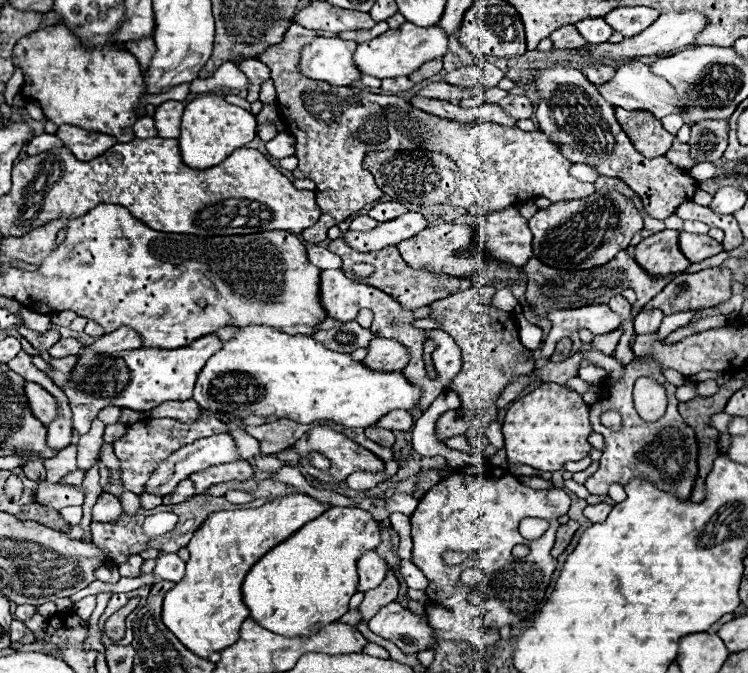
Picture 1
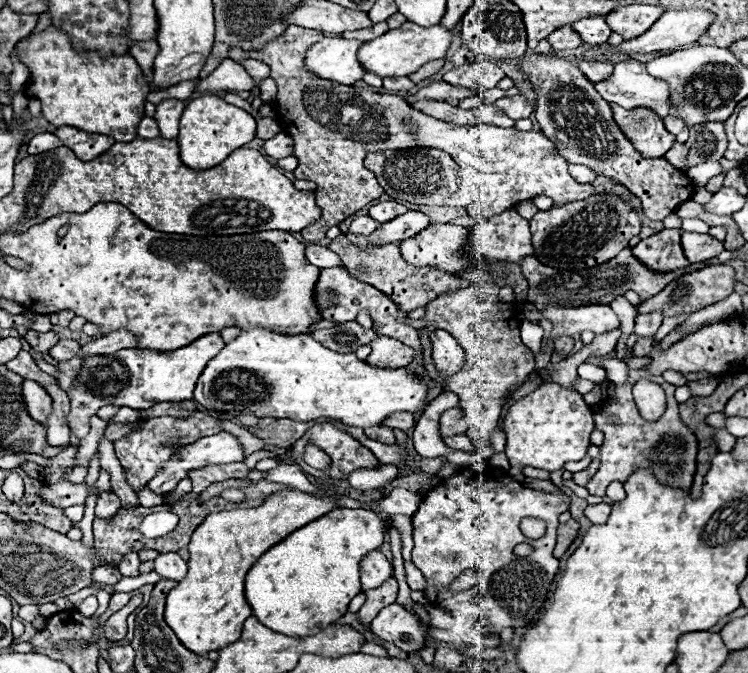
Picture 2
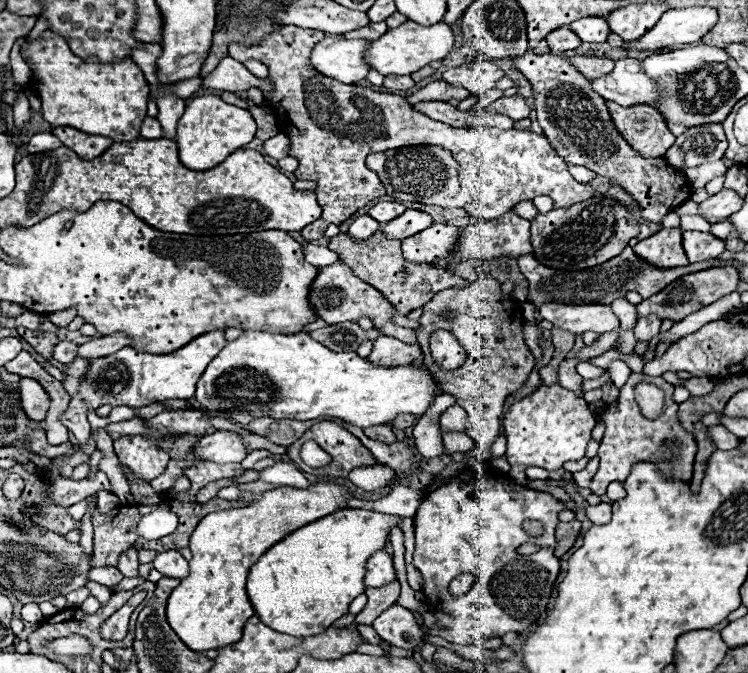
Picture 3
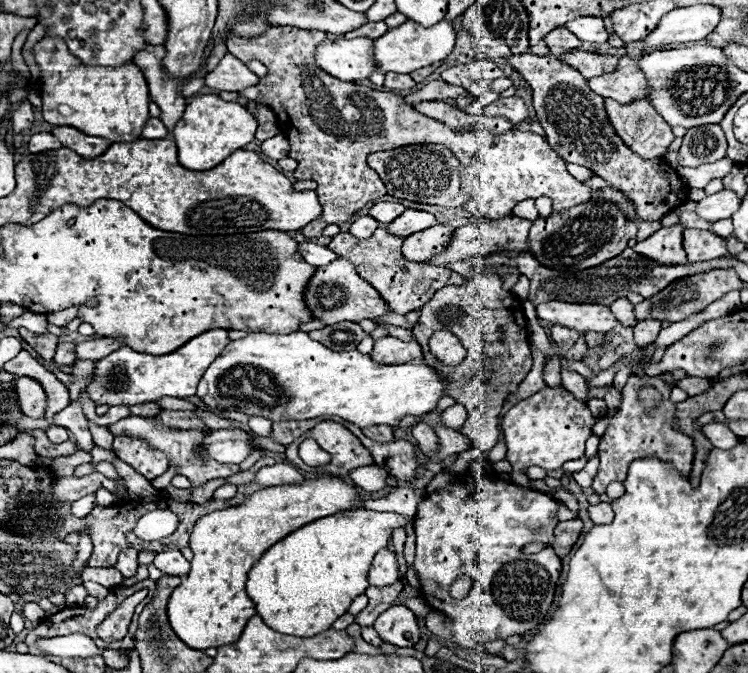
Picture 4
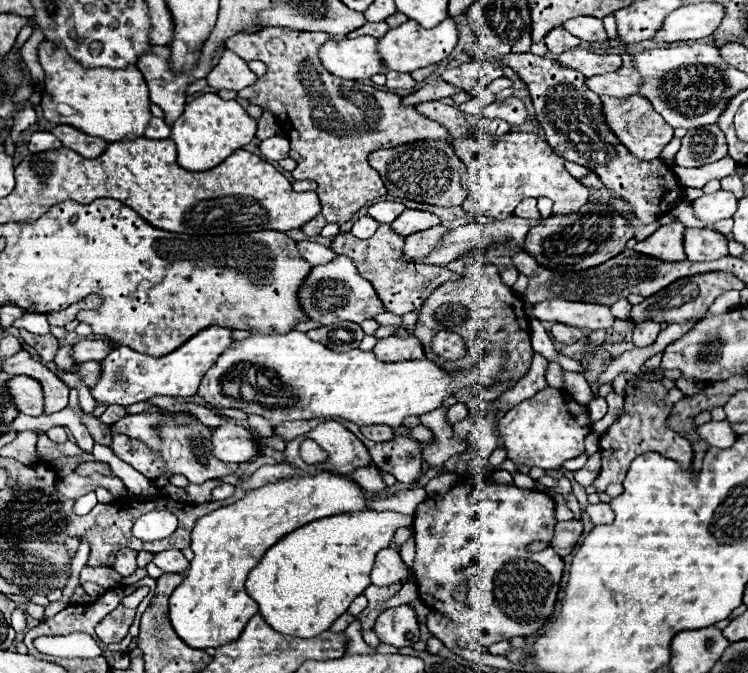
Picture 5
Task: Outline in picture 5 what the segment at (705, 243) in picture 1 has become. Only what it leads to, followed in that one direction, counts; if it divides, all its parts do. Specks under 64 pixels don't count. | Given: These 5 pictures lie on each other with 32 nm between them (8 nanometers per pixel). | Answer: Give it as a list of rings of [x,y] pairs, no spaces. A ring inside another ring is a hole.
[[[686,228],[684,248],[688,260],[720,260],[728,256],[728,238],[708,228]]]

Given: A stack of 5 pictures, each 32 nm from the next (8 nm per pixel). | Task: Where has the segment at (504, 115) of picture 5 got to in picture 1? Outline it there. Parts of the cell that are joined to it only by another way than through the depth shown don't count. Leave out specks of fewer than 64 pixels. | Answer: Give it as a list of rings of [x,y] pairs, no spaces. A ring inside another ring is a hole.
[[[506,96],[498,102],[498,106],[512,118],[522,120],[522,118],[530,118],[532,116],[532,104],[526,96]]]

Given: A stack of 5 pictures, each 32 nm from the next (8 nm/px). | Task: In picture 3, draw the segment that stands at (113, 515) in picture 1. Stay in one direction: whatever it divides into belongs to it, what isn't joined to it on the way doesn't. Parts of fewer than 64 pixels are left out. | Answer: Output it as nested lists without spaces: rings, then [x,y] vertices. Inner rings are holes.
[[[102,490],[100,494],[96,494],[96,508],[98,508],[100,512],[108,512],[108,510],[114,510],[114,508],[118,508],[118,506],[120,506],[120,500],[118,500],[112,492]]]

